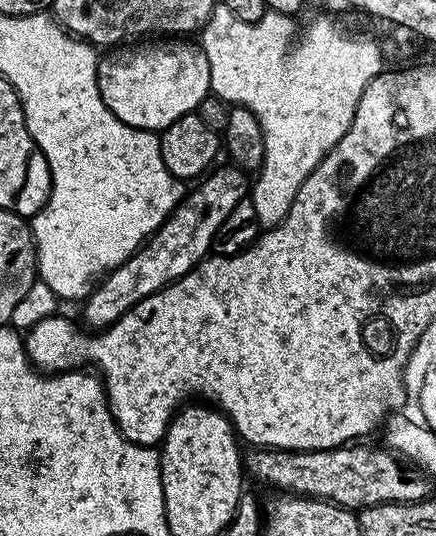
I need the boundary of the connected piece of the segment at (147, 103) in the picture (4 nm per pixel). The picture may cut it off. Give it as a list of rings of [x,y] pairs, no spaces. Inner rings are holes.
[[[183,37],[163,41],[167,43],[151,42],[155,41],[135,41],[108,50],[99,61],[99,88],[105,105],[122,123],[161,133],[173,121],[198,108],[211,91],[211,74],[209,61],[198,42],[187,43],[191,41]]]

